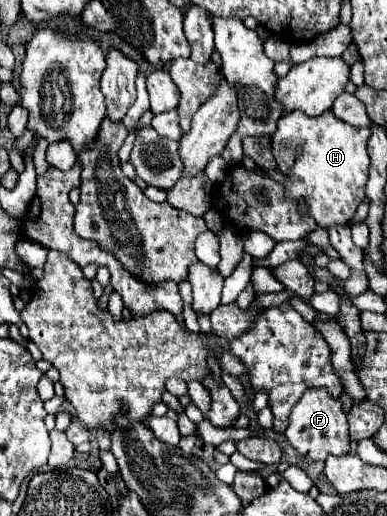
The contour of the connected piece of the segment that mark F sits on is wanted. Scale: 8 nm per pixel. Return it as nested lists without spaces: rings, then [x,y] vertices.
[[[313,387],[303,393],[299,403],[291,409],[289,427],[285,431],[289,443],[305,457],[313,461],[325,461],[329,455],[349,453],[349,433],[347,433],[347,413],[343,411],[341,399],[329,395],[325,387]]]

